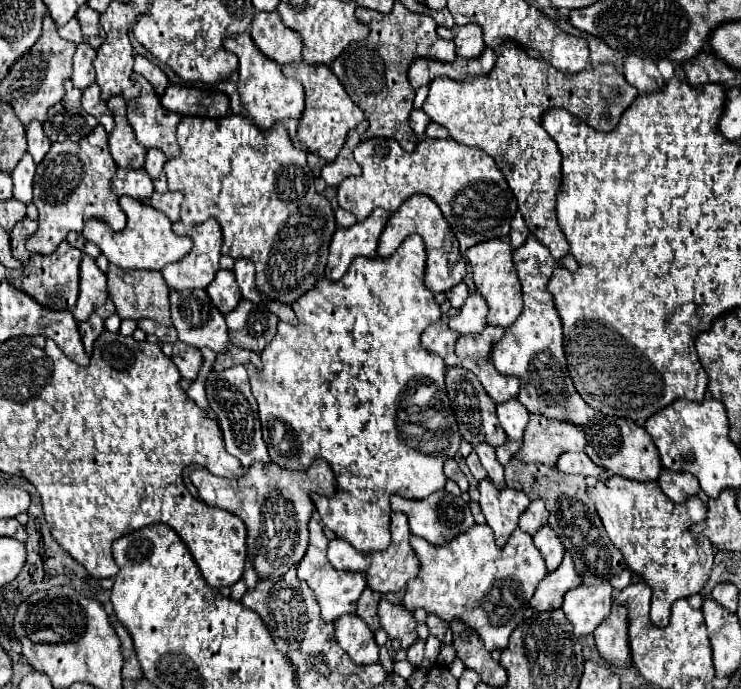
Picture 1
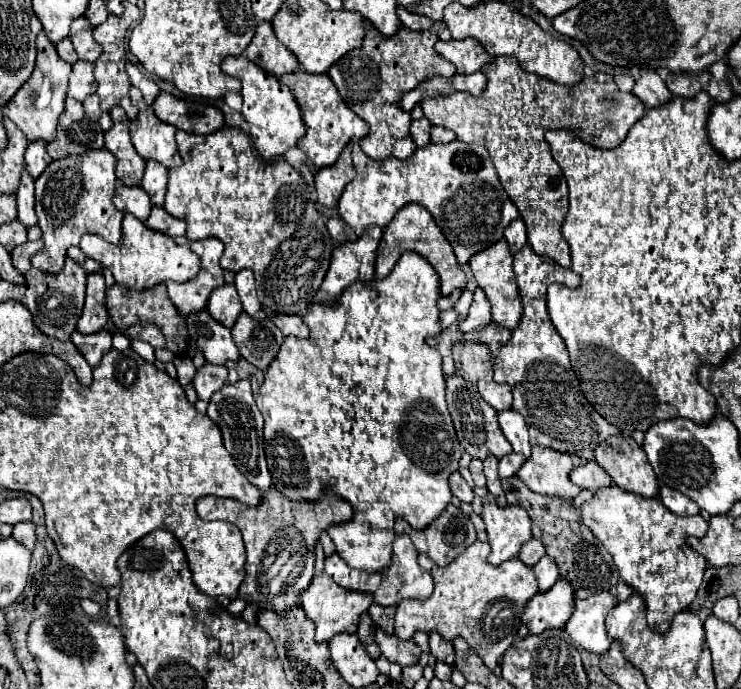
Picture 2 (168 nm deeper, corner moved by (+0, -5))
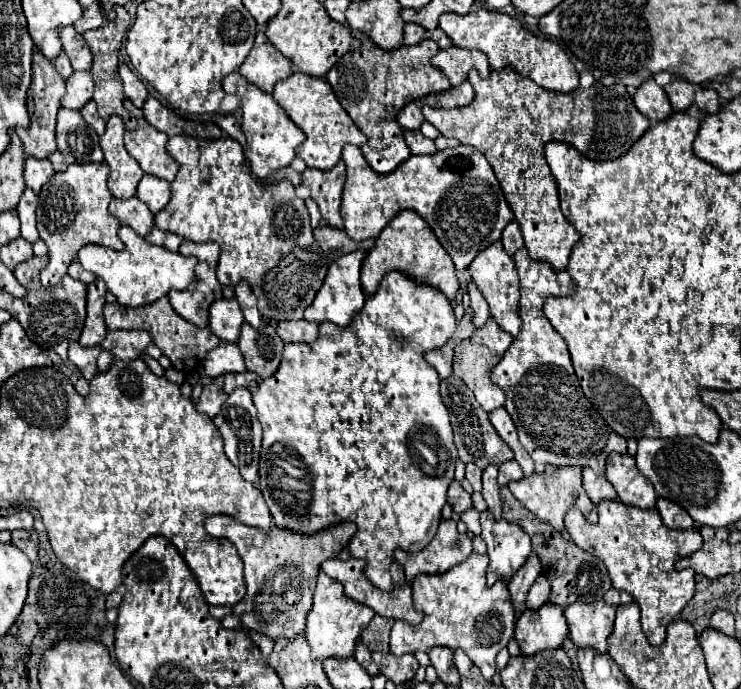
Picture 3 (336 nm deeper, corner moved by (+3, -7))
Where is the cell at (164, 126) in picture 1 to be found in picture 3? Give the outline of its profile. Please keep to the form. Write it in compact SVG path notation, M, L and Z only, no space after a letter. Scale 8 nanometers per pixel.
M124 100L124 108L138 120L138 128L134 132L124 134L128 154L138 160L138 164L146 174L172 182L176 178L178 164L174 162L174 158L170 158L170 154L164 148L168 136L160 134L154 126L150 126L144 120L142 110L132 106L132 102Z

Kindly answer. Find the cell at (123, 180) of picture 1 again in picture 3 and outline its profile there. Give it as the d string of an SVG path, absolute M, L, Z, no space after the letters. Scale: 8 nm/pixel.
M132 196L130 200L116 200L114 198L110 202L110 214L116 216L122 224L134 228L140 236L146 236L154 228L152 212L136 196Z

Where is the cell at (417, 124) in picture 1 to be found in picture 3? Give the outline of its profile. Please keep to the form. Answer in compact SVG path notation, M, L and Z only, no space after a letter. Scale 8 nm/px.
M406 130L404 138L406 138L406 144L412 150L412 154L434 154L436 152L434 142L430 138L424 138L422 132L418 132L418 130L414 130L414 132Z

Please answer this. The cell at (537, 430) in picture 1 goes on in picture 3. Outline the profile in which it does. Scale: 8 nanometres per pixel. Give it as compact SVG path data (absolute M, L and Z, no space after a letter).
M556 470L556 474L536 474L532 478L512 482L512 486L508 488L526 510L530 510L536 518L550 524L558 532L564 532L564 516L570 508L578 508L584 516L588 516L594 510L594 504L582 488L582 470Z

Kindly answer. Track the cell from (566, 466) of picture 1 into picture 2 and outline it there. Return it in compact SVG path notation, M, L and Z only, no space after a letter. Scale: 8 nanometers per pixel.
M593 460L585 462L583 466L575 468L571 474L571 482L577 484L579 488L589 488L589 490L599 490L603 486L611 486L611 478L607 476L607 472L603 472Z

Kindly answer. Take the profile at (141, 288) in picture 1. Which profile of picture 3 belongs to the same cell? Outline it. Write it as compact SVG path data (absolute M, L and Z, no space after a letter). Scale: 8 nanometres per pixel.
M168 296L160 298L160 302L154 302L152 306L140 306L140 310L128 310L126 306L120 306L120 304L106 304L104 320L110 330L146 330L152 336L152 342L162 350L162 354L166 354L170 360L174 360L172 368L176 368L184 374L200 370L200 364L206 358L206 354L212 348L216 348L220 342L220 338L214 336L210 328L198 328L198 326L192 326L188 320L180 318L172 310Z

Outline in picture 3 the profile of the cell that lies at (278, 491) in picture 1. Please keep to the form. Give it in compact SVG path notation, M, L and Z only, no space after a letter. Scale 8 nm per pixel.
M212 516L206 518L206 532L212 538L230 540L244 562L244 580L248 592L234 606L232 614L242 620L242 626L248 632L258 632L272 640L292 640L296 636L304 636L306 614L312 608L312 594L316 588L320 564L324 560L336 558L342 548L348 546L356 532L356 524L340 522L340 526L332 526L324 530L324 534L314 534L308 538L302 534L292 534L290 530L274 528L270 528L268 534L262 534L262 530L252 530L234 518Z

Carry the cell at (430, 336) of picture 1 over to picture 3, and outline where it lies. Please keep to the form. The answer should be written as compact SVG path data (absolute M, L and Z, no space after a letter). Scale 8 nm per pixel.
M452 336L444 346L430 350L426 354L426 360L436 368L436 372L440 374L440 378L448 378L452 374L452 356L454 356L454 346L462 342L456 336Z

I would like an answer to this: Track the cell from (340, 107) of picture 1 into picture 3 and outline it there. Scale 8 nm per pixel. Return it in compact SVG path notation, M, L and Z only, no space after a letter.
M294 72L292 76L288 76L286 80L280 80L274 86L272 96L290 116L290 120L306 134L306 140L302 146L298 146L296 156L302 158L308 168L330 170L340 160L342 148L346 144L360 146L366 142L364 134L358 130L358 126L340 106L340 102L336 100L336 96L332 92L332 86L328 86L328 80L324 80L324 78L314 78L314 76L306 76L302 72Z

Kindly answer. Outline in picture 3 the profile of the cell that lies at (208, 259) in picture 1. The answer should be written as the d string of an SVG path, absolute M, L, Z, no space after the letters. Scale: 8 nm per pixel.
M184 240L180 246L180 254L194 256L198 260L196 264L196 278L188 290L170 290L168 298L176 314L180 314L184 320L204 328L208 326L208 308L214 300L222 298L222 286L216 280L216 266L218 266L218 244L206 242L196 244L190 240Z

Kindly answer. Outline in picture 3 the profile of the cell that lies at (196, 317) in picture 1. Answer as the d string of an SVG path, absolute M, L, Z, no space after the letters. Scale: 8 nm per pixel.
M222 340L220 346L216 346L216 350L210 350L208 358L204 358L202 372L210 378L216 378L228 372L246 372L246 364L238 346Z

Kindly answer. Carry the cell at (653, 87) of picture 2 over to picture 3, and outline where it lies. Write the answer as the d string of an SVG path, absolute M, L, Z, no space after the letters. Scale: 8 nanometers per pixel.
M648 78L636 92L634 96L636 108L652 122L666 120L674 110L670 106L670 100L666 92L654 82L654 78Z

